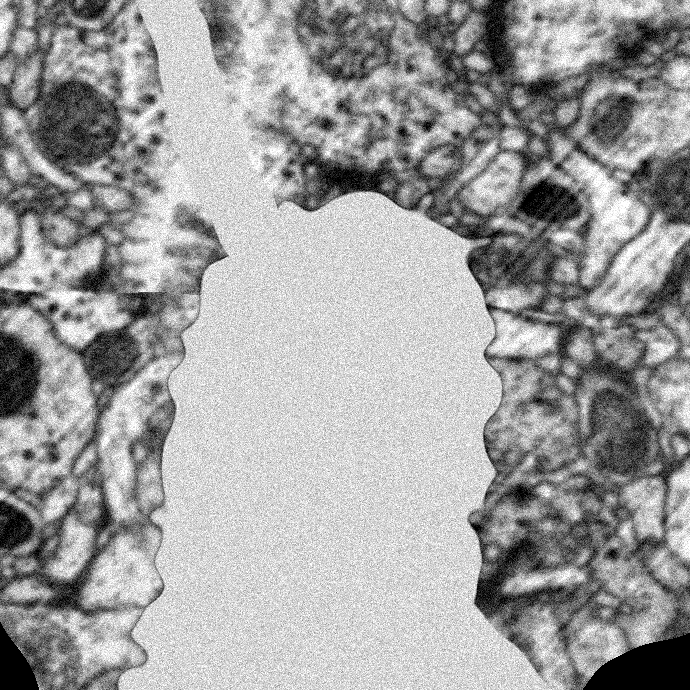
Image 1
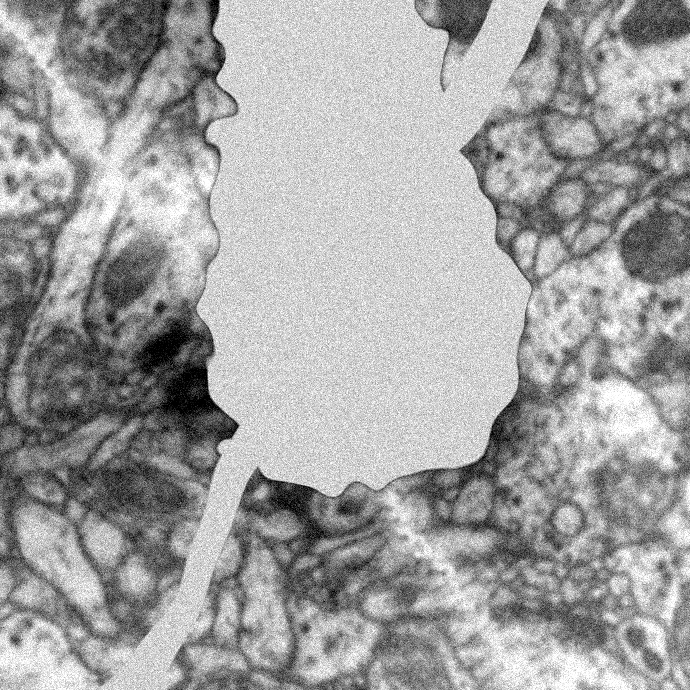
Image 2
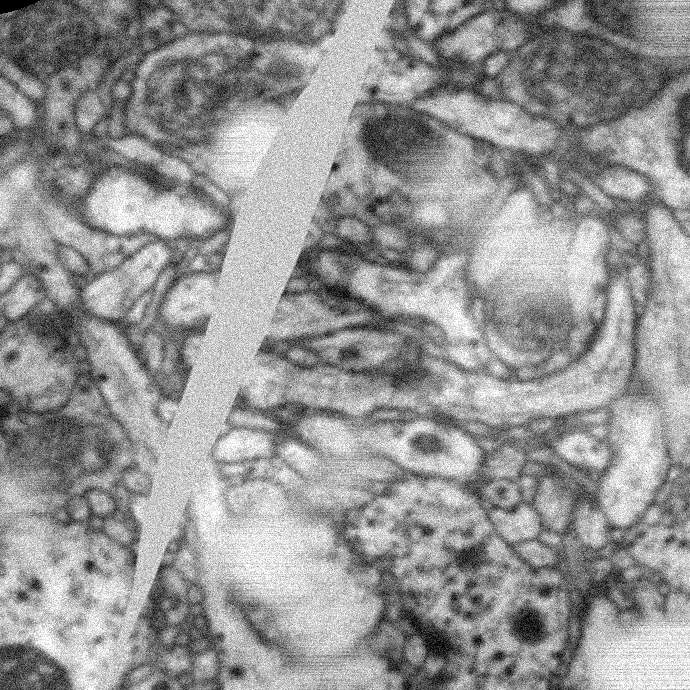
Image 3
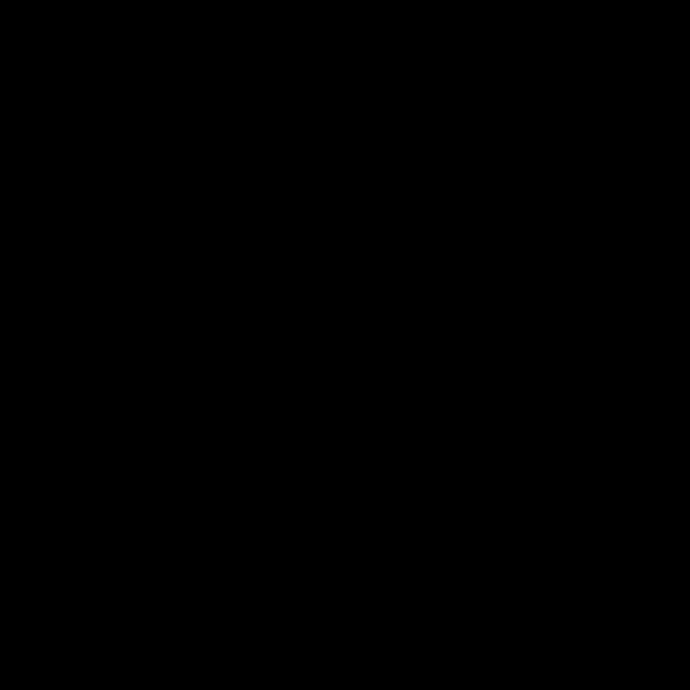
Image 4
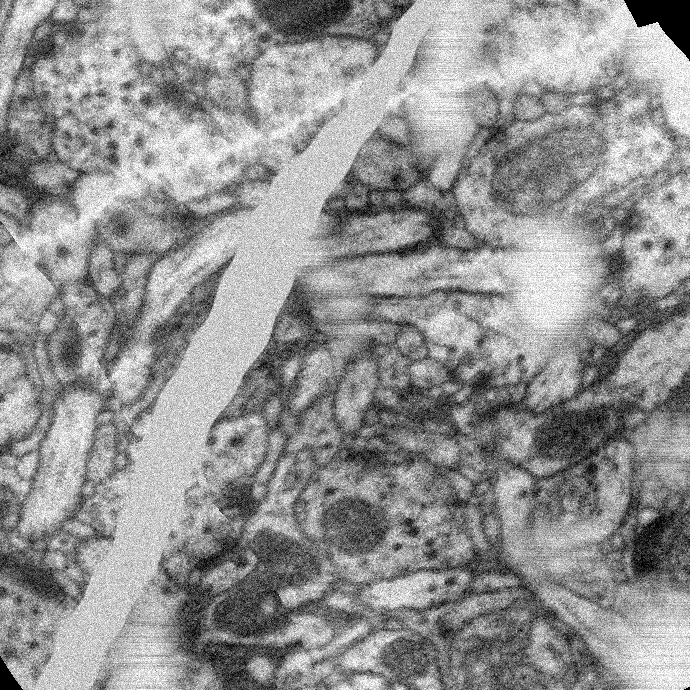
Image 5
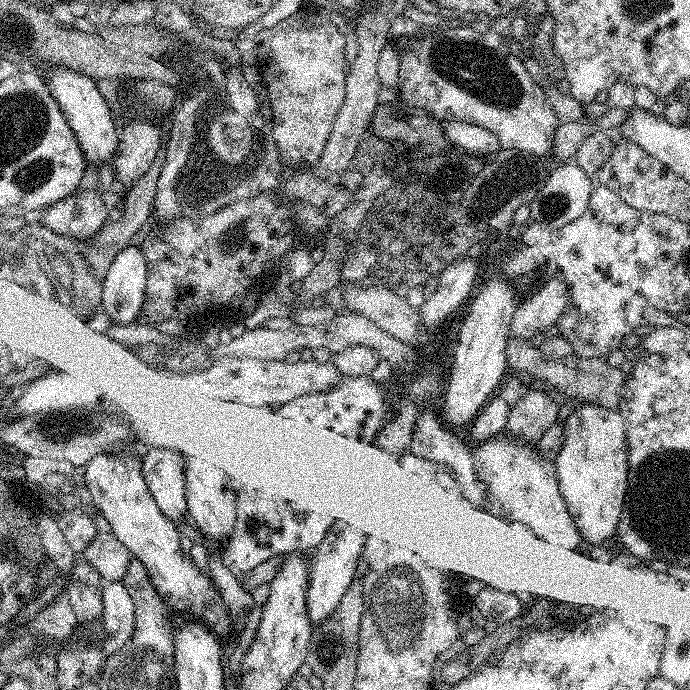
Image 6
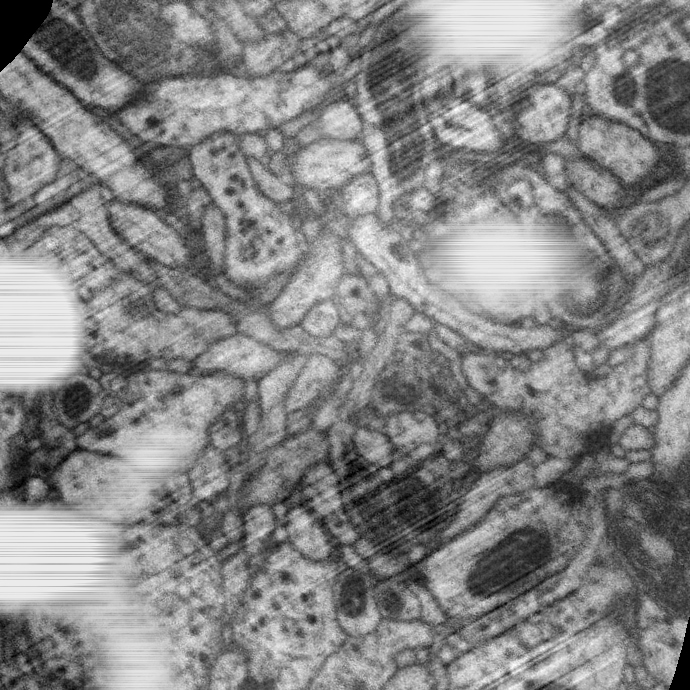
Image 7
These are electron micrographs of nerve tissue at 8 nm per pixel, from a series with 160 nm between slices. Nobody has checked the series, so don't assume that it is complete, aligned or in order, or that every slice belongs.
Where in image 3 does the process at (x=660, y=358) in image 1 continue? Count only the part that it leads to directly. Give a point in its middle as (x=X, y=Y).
(x=19, y=303)

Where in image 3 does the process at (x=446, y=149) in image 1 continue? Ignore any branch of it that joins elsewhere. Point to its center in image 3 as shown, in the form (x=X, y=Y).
(x=259, y=498)

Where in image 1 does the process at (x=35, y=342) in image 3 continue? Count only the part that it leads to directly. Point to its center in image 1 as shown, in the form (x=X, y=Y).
(x=618, y=214)

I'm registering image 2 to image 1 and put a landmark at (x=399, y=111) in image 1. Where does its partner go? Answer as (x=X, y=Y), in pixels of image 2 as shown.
(x=532, y=501)

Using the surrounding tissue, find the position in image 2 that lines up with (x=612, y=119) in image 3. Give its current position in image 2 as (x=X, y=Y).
(x=164, y=13)

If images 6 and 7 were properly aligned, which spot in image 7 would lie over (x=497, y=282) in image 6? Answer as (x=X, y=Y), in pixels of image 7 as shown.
(x=339, y=468)

